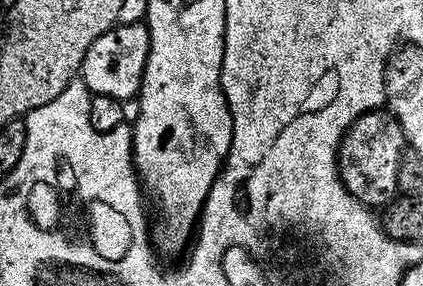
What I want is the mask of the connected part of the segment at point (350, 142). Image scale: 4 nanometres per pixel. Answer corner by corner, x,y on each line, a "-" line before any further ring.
379,109
362,115
340,142
338,165
344,187
369,208
387,206
398,194
398,172
405,150
404,133
391,113

